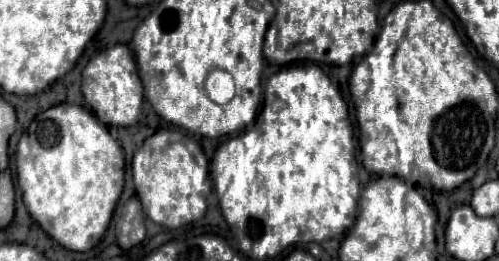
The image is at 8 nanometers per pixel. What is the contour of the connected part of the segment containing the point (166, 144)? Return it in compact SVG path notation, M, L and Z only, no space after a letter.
M175 129L157 131L135 151L131 171L137 197L141 199L143 211L151 221L169 229L177 229L205 215L207 195L211 193L209 161L193 137Z

